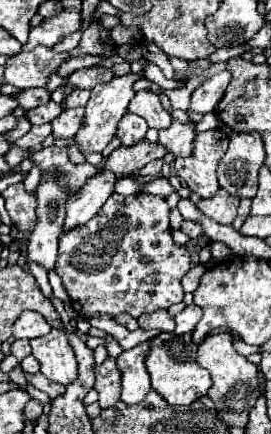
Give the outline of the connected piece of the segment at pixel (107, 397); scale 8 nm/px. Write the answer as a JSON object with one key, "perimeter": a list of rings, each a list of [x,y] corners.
{"perimeter":[[[106,358],[102,366],[96,366],[94,368],[96,372],[96,392],[100,394],[100,400],[98,404],[102,408],[112,408],[118,400],[120,400],[120,390],[122,390],[122,376],[120,376],[120,370],[116,368],[116,360],[114,358]]]}

